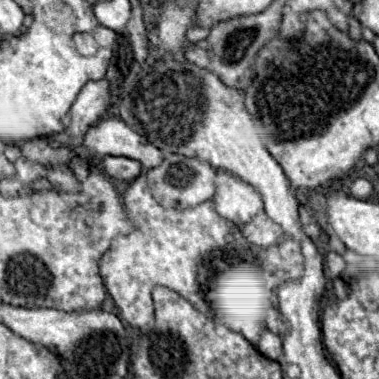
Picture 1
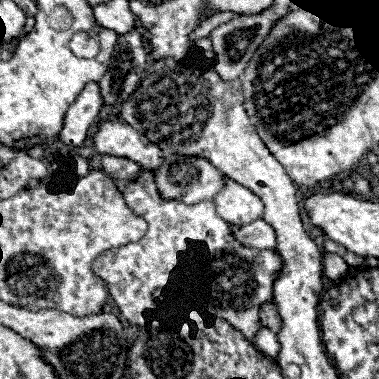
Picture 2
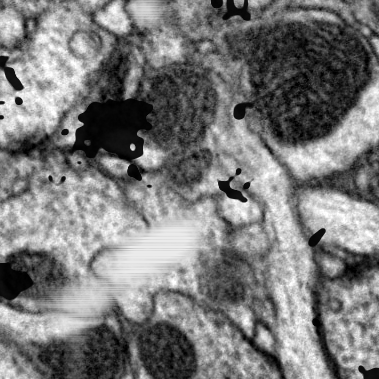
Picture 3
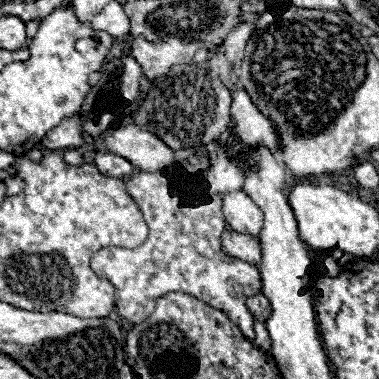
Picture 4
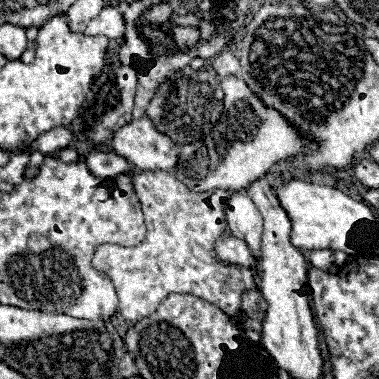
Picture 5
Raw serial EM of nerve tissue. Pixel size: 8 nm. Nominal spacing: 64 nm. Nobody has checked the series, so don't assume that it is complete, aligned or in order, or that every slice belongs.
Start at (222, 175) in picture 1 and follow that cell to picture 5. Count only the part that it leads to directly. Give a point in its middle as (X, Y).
(245, 221)

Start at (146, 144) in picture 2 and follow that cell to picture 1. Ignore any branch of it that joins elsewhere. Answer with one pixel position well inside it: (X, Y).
(111, 138)

